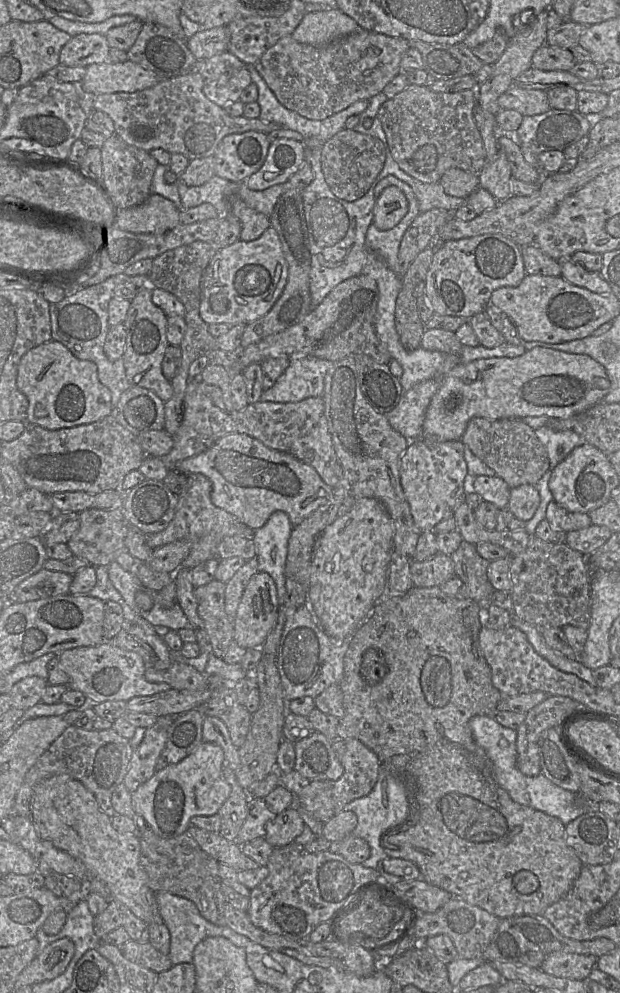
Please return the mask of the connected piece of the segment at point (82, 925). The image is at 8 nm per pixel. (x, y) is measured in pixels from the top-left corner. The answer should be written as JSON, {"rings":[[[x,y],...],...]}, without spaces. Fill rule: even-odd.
{"rings":[[[86,900],[79,901],[66,913],[66,922],[55,935],[46,934],[42,927],[37,930],[37,954],[42,952],[50,943],[62,938],[70,939],[75,946],[74,955],[70,963],[77,963],[88,950],[96,950],[100,940],[94,933],[94,916],[90,913]]]}

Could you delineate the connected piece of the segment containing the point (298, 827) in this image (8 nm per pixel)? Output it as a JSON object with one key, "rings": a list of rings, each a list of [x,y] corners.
{"rings":[[[292,806],[266,824],[264,839],[274,848],[283,847],[293,843],[303,832],[304,826],[298,807]]]}

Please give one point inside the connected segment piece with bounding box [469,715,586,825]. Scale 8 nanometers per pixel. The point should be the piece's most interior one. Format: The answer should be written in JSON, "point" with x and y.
{"point":[538,792]}

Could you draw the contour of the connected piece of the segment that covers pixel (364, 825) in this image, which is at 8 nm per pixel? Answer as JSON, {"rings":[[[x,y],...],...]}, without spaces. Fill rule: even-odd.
{"rings":[[[382,768],[371,792],[348,803],[343,811],[355,813],[358,819],[357,826],[350,835],[364,839],[370,846],[370,856],[361,864],[367,868],[377,869],[379,862],[388,857],[381,847],[383,834],[388,829],[402,824],[409,816],[409,794],[406,785],[398,776],[389,769]]]}

